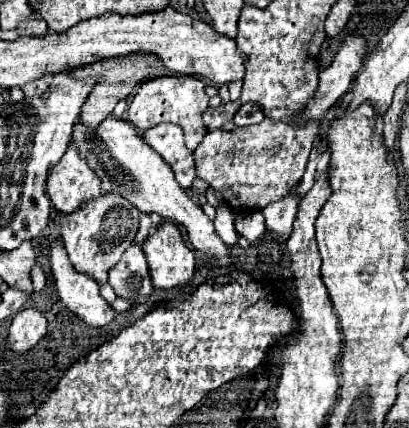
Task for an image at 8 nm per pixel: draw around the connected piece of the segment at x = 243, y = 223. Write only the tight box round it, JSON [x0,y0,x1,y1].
[235,211,265,243]

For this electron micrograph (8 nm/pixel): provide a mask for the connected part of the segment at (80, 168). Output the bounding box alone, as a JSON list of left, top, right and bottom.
[47,145,103,213]

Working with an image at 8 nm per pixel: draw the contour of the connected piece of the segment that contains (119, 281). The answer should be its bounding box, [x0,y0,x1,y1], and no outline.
[109,243,153,299]

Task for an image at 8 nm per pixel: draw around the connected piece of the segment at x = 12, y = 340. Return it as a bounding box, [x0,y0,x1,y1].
[3,309,47,355]

